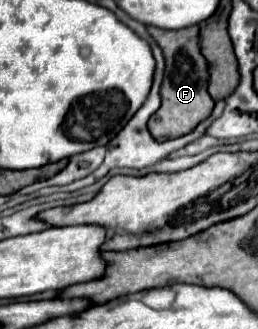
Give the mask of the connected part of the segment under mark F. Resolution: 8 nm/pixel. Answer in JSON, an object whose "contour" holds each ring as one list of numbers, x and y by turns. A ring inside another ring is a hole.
{"contour":[[198,26,182,28,178,32,166,32,162,28,150,28,148,32,152,38,158,42,158,46,164,52,166,58,166,72,164,72,164,82,162,82,162,106,160,110,150,118,150,134,156,136,156,140,172,140,180,138,184,134,190,134,202,120,206,120,212,114,214,100,208,94,208,62,200,52,198,44]]}

